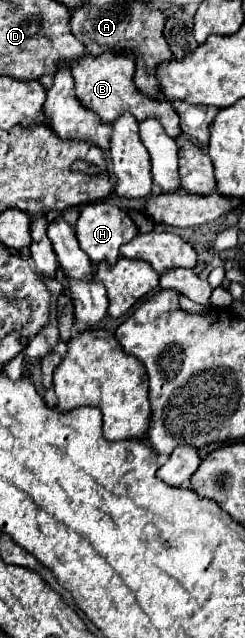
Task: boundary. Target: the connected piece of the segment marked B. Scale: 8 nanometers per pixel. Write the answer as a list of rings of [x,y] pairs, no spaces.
[[[104,53],[100,57],[82,57],[80,61],[62,61],[62,65],[68,65],[74,73],[76,79],[76,95],[80,97],[82,105],[96,113],[100,117],[102,123],[114,123],[116,117],[120,117],[122,113],[132,113],[136,117],[138,123],[146,121],[146,119],[156,119],[160,121],[160,125],[166,129],[166,133],[172,139],[180,137],[180,127],[178,127],[178,113],[174,111],[174,103],[168,103],[166,99],[152,99],[144,93],[140,93],[134,83],[132,83],[132,75],[134,75],[134,57],[132,53]]]

